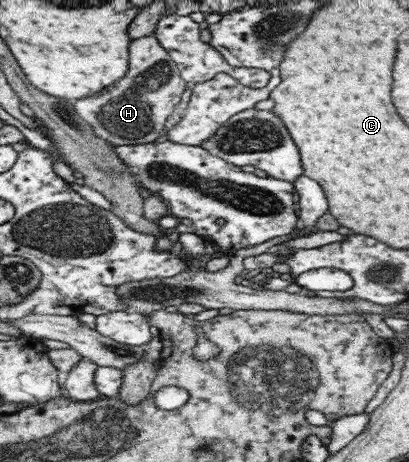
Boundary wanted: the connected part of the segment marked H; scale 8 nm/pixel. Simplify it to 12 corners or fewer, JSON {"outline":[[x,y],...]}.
{"outline":[[154,30],[126,74],[72,102],[112,145],[154,142],[184,92]]}

